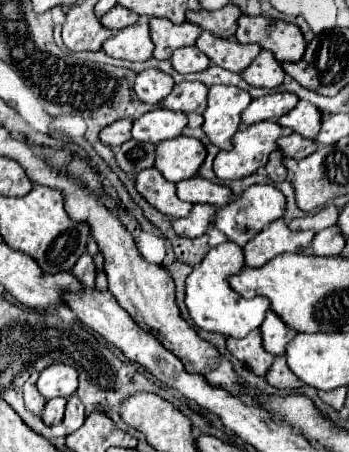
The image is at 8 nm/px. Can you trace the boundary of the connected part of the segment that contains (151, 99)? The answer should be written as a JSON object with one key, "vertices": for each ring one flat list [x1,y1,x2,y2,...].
{"vertices":[[151,68,151,70,143,70,137,74,135,94,141,102,157,104,173,90,173,86,175,86,175,82,173,82,173,78,169,78,169,74,161,72,157,68]]}

